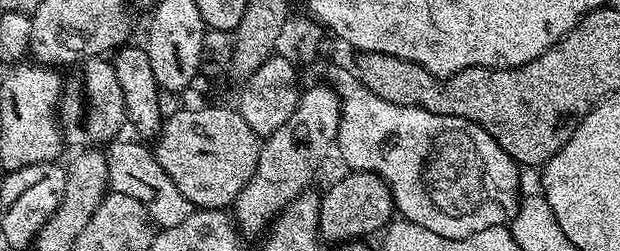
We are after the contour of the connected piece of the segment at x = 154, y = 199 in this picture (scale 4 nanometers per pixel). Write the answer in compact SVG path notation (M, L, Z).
M117 139L111 142L104 153L109 190L113 193L130 195L130 199L138 199L138 203L146 207L153 226L160 229L178 227L178 223L182 223L193 213L194 207L186 199L186 195L182 195L182 191L174 187L174 179L170 179L170 175L162 171L162 167L156 161L155 152L149 146L147 149L146 146L139 145L144 144L139 140L136 140L137 142L124 140Z

